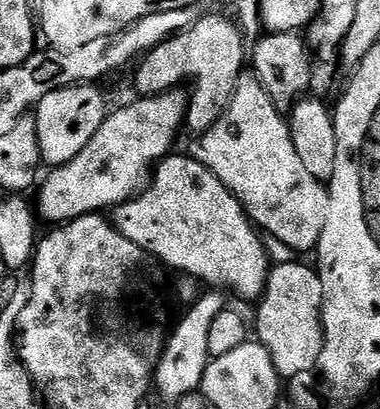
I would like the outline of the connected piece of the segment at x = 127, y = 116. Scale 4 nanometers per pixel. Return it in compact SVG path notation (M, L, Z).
M182 88L171 89L168 93L156 93L154 95L145 95L140 99L135 99L132 105L123 105L119 110L108 112L107 118L101 123L101 127L97 131L97 135L93 135L93 139L89 139L89 143L85 143L85 151L81 151L81 155L77 155L73 159L69 159L69 163L64 165L56 165L50 170L51 174L42 178L41 184L38 186L37 194L39 193L39 205L37 201L37 213L40 218L43 217L47 221L52 221L52 226L58 227L66 225L67 222L83 217L87 213L103 213L104 211L114 210L120 205L126 205L132 197L136 196L148 184L149 178L153 173L153 166L162 161L164 157L168 156L172 152L171 149L175 145L175 140L179 137L179 132L184 132L185 122L187 120L187 107L189 104L188 94L183 94Z

